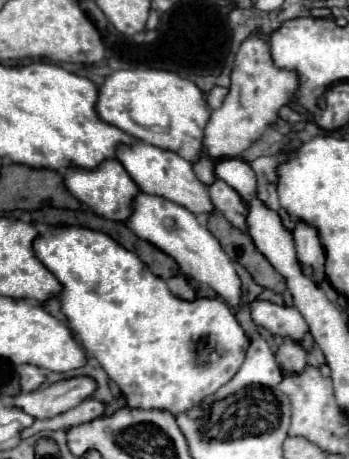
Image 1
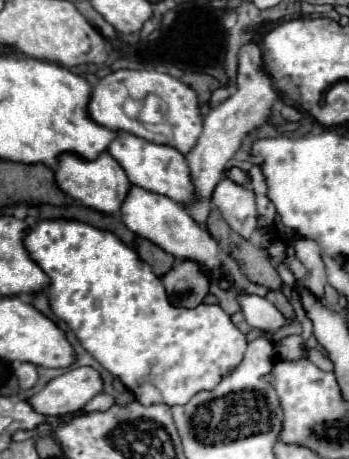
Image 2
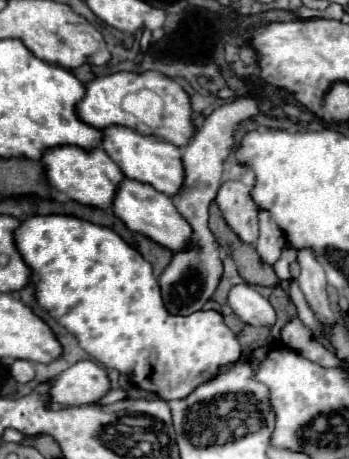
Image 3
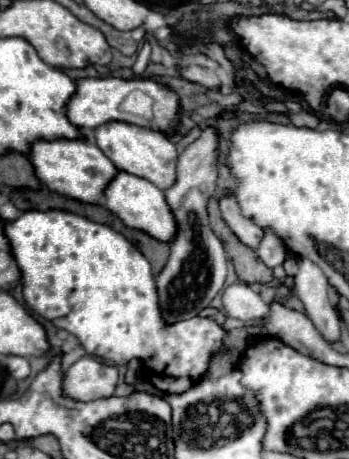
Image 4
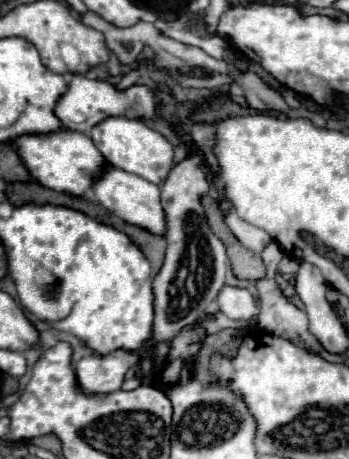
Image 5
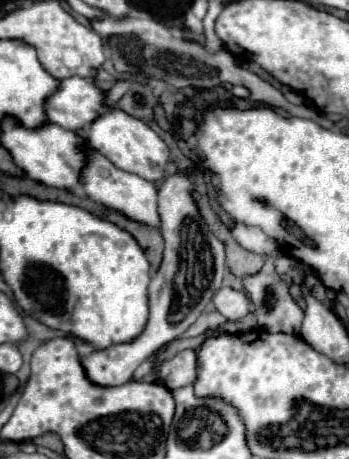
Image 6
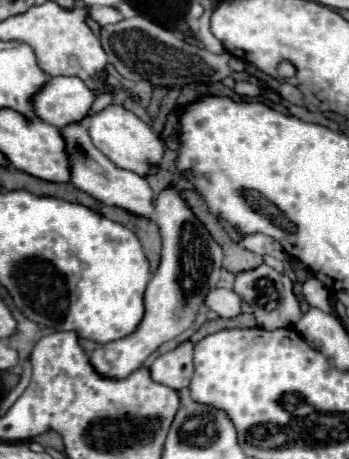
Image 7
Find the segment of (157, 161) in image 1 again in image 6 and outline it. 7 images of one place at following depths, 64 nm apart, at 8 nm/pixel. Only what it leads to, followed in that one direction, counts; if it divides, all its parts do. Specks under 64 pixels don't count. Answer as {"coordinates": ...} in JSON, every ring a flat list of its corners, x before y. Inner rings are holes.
{"coordinates":[[112,108,104,114,100,114,88,128,88,140,90,144,102,152,116,168,132,172,142,176,144,180,156,182,164,174,164,166,168,164,170,152,168,146,162,142,162,138,142,120,126,114,120,108]]}

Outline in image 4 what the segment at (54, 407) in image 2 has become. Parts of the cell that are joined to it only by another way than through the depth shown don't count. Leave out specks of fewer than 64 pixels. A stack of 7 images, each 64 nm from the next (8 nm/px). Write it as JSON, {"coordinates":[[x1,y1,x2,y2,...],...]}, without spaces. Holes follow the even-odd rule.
{"coordinates":[[84,356,64,374,64,392,74,400,96,400,112,396,118,382,118,366,106,366,98,358]]}

